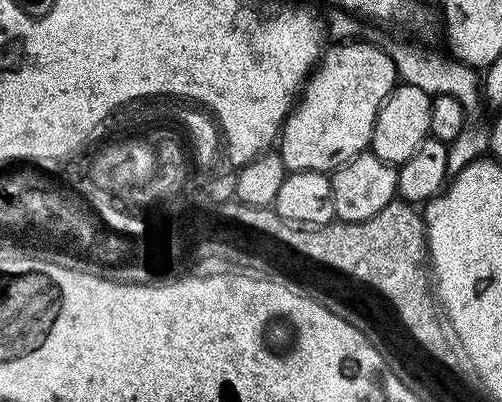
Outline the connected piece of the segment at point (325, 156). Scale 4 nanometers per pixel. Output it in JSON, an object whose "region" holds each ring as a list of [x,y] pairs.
{"region":[[[345,41],[342,47],[330,46],[324,52],[293,110],[285,118],[279,136],[279,154],[286,172],[332,173],[360,151],[370,150],[375,117],[399,83],[397,67],[384,46],[353,42],[357,41]]]}

